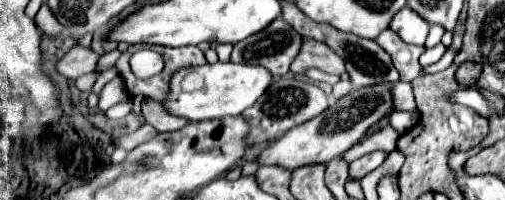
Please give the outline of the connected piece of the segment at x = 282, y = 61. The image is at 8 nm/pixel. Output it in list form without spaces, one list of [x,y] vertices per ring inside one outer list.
[[[277,18],[263,32],[235,44],[231,62],[263,64],[273,76],[285,76],[299,54],[301,42],[303,36],[299,36],[299,32],[295,32],[295,28],[291,28],[283,18]]]

